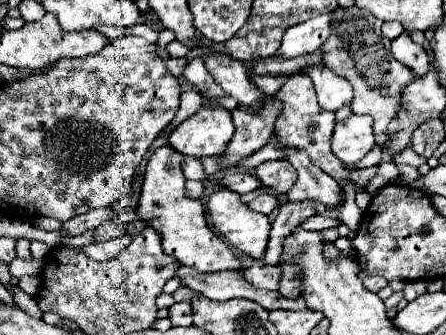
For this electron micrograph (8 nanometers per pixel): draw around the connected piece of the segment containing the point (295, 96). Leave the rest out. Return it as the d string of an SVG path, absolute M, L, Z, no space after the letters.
M292 74L288 78L288 82L282 86L282 90L276 94L276 98L284 104L284 110L280 114L280 118L276 120L276 136L278 140L288 146L288 148L300 148L300 150L306 150L310 162L314 166L318 166L320 170L324 170L326 174L330 174L342 188L344 188L344 204L338 208L338 218L344 220L344 224L352 230L358 228L360 224L360 210L358 206L354 204L354 182L348 180L348 174L352 170L346 170L342 166L342 162L332 154L330 150L330 138L332 138L332 130L334 130L334 112L324 112L316 100L316 92L314 92L314 86L312 86L312 80L308 80L308 76L304 74Z

